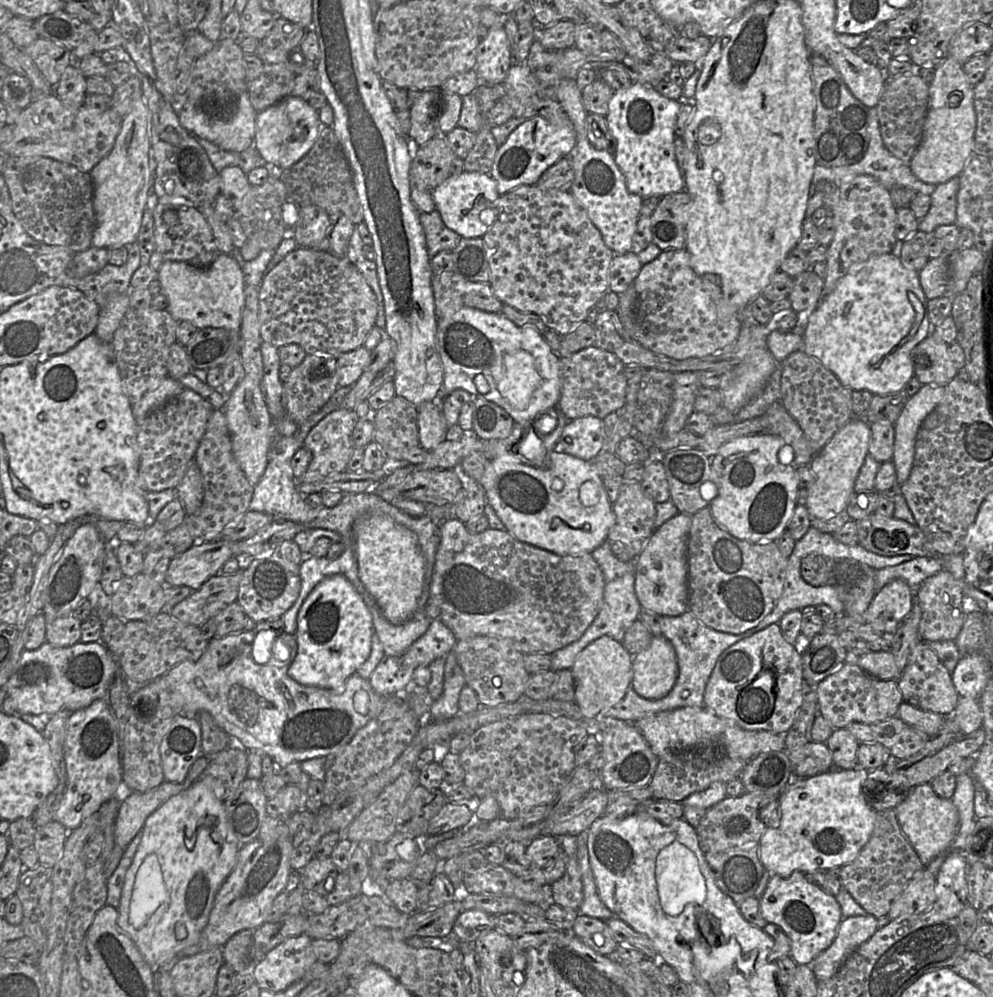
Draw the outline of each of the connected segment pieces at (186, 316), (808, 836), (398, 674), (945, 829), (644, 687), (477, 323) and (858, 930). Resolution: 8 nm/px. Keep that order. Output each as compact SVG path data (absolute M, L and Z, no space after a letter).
M221 253L209 265L196 266L181 261L164 261L158 270L162 292L168 300L167 311L178 322L188 321L198 329L207 327L227 330L232 339L232 354L222 365L223 383L215 389L229 396L244 377L240 353L240 327L245 303L245 276L242 267L231 254Z
M862 767L853 769L832 768L806 778L794 778L780 793L778 803L778 825L767 826L759 842L759 857L767 871L789 877L793 872L827 872L854 861L869 841L874 830L874 815L877 812L868 802L865 781L868 771Z
M433 619L427 631L400 656L384 656L369 678L373 690L382 696L401 694L412 683L412 675L419 666L428 667L435 659L446 657L453 650L457 639L439 619Z
M931 783L920 784L909 791L895 812L906 836L926 867L952 843L959 827L959 813L952 799L943 799L933 790Z
M654 636L649 646L632 657L631 687L646 699L661 699L673 688L678 664L673 645L664 636Z
M464 307L449 317L440 318L437 320L437 348L443 364L444 379L439 390L438 397L433 401L438 401L441 403L441 401L454 390L463 389L469 392L473 397L482 397L490 402L499 405L512 417L515 423L523 427L533 428L533 423L534 421L536 421L536 426L535 428L533 428L534 430L538 431L538 429L541 429L543 425L546 427L546 430L551 429L552 417L542 420L539 420L538 417L546 413L554 413L554 417L556 418L556 411L553 412L553 410L556 410L558 408L558 402L561 396L560 357L551 349L550 345L547 343L547 341L539 331L533 329L532 327L518 327L500 312L489 313L476 308Z
M870 914L843 918L832 944L812 963L817 981L835 975L846 959L878 930L878 919Z

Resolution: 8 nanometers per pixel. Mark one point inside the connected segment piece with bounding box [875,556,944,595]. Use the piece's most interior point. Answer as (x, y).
(915, 572)

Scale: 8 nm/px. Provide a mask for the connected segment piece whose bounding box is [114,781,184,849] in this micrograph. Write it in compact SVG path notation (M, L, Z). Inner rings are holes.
M164 781L147 792L127 792L119 797L120 805L114 823L115 845L126 849L135 835L142 830L146 819L170 797L182 792L180 783Z

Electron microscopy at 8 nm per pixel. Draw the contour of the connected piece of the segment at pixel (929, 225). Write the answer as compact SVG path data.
M958 177L936 185L934 192L930 195L929 211L919 220L918 231L932 235L938 226L955 223L958 189Z

